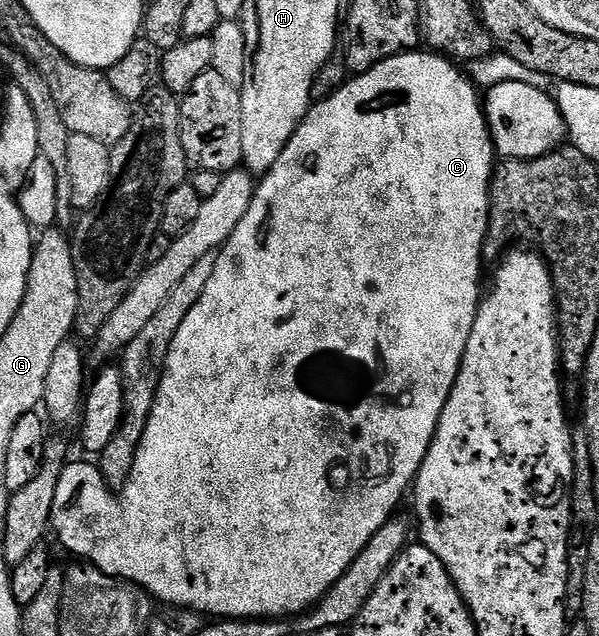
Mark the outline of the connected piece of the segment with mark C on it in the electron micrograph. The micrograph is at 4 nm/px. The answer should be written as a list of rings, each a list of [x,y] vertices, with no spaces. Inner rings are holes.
[[[411,50],[401,52],[387,60],[382,60],[369,68],[367,72],[355,75],[347,79],[345,84],[333,95],[324,100],[319,100],[307,112],[302,119],[302,125],[292,134],[288,146],[276,158],[276,162],[257,181],[252,206],[248,206],[248,214],[240,218],[240,226],[228,237],[220,251],[213,257],[214,269],[208,278],[208,286],[200,294],[196,306],[188,310],[188,318],[180,322],[180,330],[176,330],[176,336],[172,338],[172,344],[168,346],[166,361],[162,367],[162,376],[158,380],[158,393],[156,402],[152,406],[152,414],[148,418],[148,426],[144,426],[144,438],[140,438],[140,446],[136,450],[134,465],[126,478],[125,484],[121,485],[119,496],[113,496],[111,485],[106,483],[105,476],[93,463],[74,464],[67,463],[63,468],[58,485],[56,486],[56,498],[52,502],[52,514],[50,522],[52,532],[55,532],[62,540],[70,540],[74,552],[83,556],[83,561],[92,562],[93,567],[102,569],[106,576],[126,578],[129,572],[138,572],[136,583],[139,589],[151,592],[149,595],[155,601],[163,600],[166,606],[176,608],[191,608],[194,612],[202,613],[206,618],[221,618],[224,620],[268,620],[271,618],[293,618],[307,610],[313,609],[314,605],[326,595],[326,591],[335,584],[352,566],[352,562],[368,546],[372,534],[380,530],[395,515],[398,503],[402,495],[411,491],[412,485],[418,478],[418,471],[424,462],[424,458],[430,449],[430,443],[440,422],[440,414],[452,394],[452,386],[458,377],[458,371],[462,368],[464,350],[468,346],[468,338],[472,334],[472,326],[478,317],[480,307],[480,292],[478,287],[482,284],[482,260],[484,261],[484,249],[486,247],[486,228],[490,224],[490,182],[494,178],[496,167],[496,153],[494,141],[490,139],[490,128],[486,124],[486,114],[480,92],[470,85],[470,80],[461,72],[459,65],[453,59],[433,51]]]

